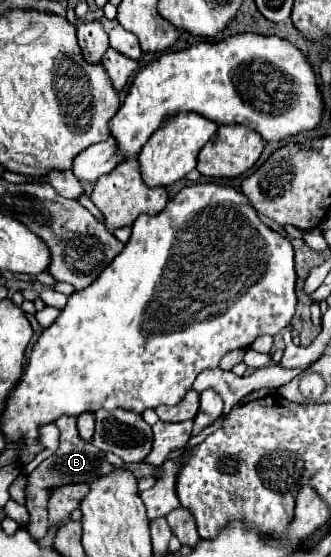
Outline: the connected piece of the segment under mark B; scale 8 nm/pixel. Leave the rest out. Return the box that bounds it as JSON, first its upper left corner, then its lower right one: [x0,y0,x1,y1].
[25,417,113,541]

